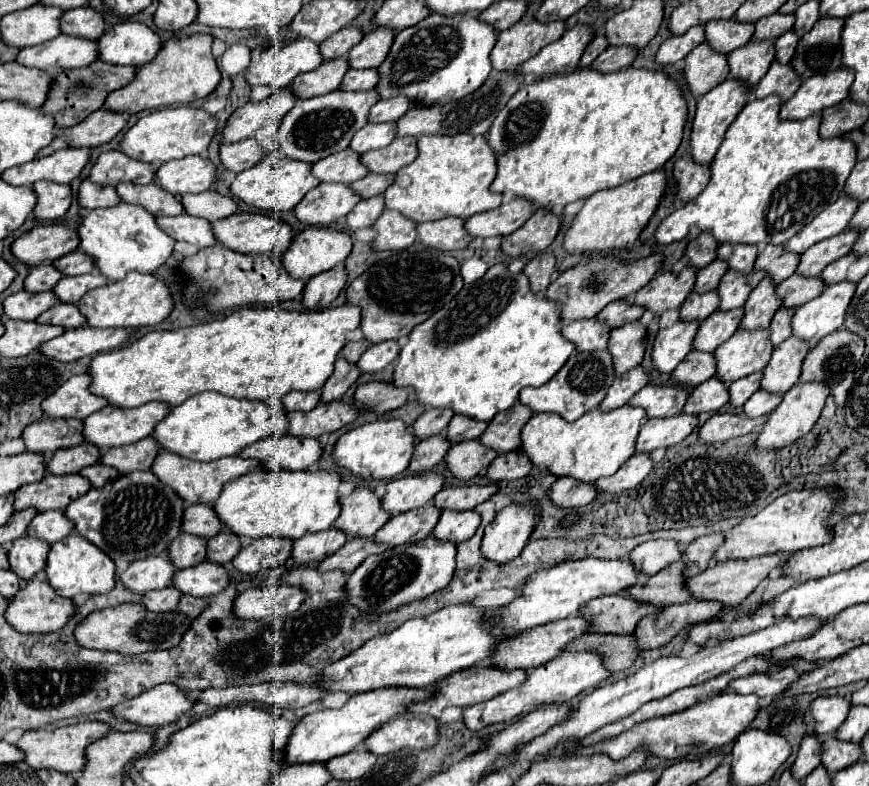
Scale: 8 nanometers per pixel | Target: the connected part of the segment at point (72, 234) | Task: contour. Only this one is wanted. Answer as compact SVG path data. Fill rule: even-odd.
M41 224L13 242L13 254L21 262L35 266L45 260L53 262L77 250L79 242L81 240L77 238L77 224Z

